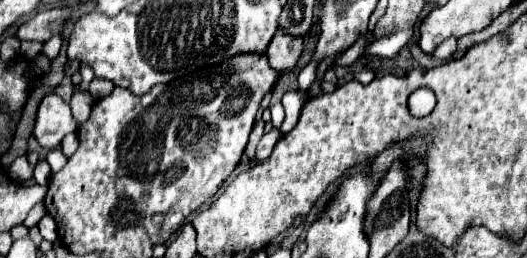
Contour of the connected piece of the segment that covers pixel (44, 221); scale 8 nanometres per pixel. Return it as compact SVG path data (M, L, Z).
M41 218L41 222L39 222L39 232L41 232L41 236L45 238L45 240L49 240L49 242L55 242L59 236L57 236L57 224L55 224L55 220L53 218Z

